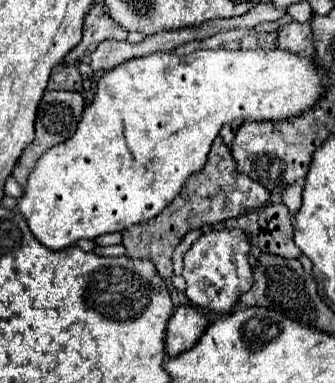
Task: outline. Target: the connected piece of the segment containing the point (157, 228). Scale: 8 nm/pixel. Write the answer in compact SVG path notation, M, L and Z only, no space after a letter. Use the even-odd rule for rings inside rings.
M216 137L214 145L208 153L208 161L206 161L204 169L194 173L186 181L186 187L178 193L178 197L174 197L174 201L170 205L166 205L166 209L162 209L162 213L158 213L154 219L146 221L146 223L138 223L138 225L132 225L130 229L124 229L122 245L126 247L128 257L152 261L156 265L160 277L168 281L172 277L172 261L170 261L172 251L188 231L200 229L204 225L222 223L230 217L238 217L240 213L248 211L248 209L266 205L268 199L270 199L270 191L266 187L258 185L256 181L252 181L246 175L236 173L236 163L232 159L230 149L222 143L220 137Z

